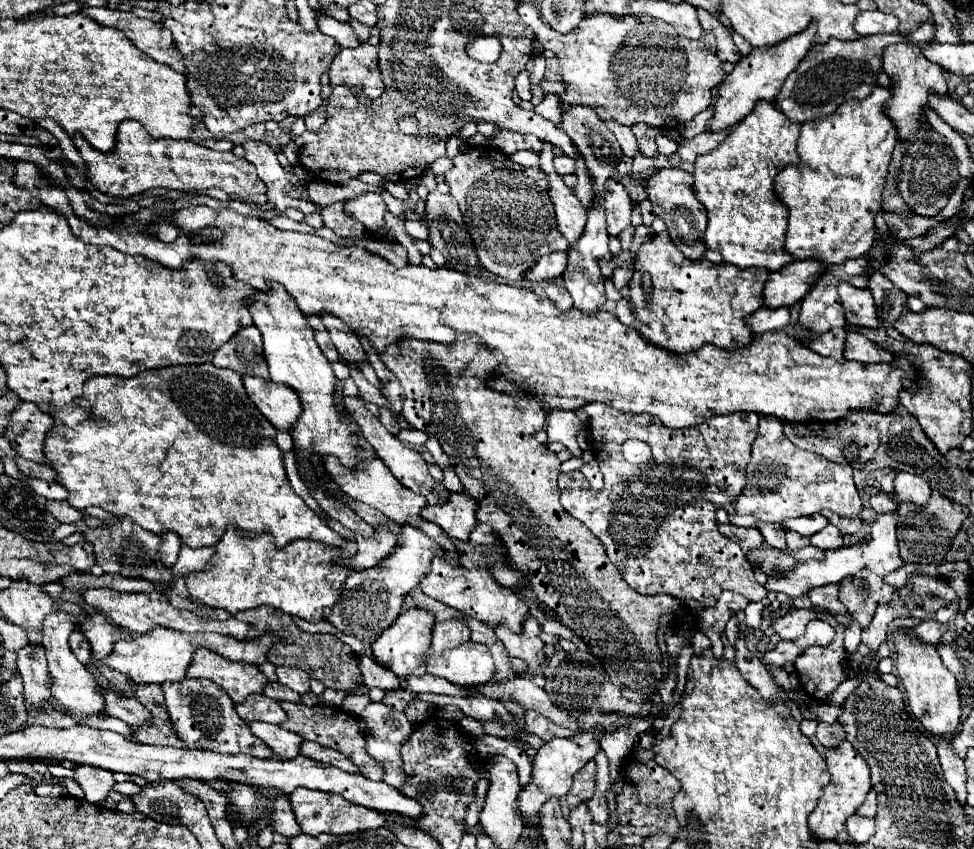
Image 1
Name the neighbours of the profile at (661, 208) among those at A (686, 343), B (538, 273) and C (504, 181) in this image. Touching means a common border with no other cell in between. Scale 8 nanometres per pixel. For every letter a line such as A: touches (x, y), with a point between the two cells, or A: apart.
A: touches (680, 249)
B: apart
C: apart

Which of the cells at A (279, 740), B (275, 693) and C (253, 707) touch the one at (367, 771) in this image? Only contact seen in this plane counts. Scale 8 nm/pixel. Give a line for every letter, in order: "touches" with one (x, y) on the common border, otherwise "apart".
A: touches (292, 731)
B: touches (290, 701)
C: touches (284, 712)

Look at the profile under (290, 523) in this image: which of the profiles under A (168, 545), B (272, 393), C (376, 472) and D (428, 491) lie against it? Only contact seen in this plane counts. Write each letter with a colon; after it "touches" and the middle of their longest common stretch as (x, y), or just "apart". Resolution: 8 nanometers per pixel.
A: touches (174, 532)
B: touches (254, 404)
C: apart
D: apart

